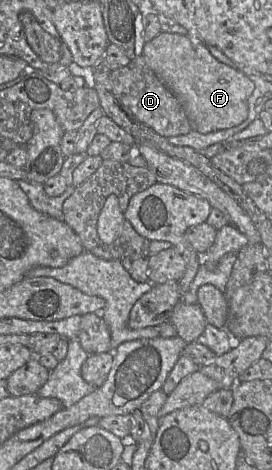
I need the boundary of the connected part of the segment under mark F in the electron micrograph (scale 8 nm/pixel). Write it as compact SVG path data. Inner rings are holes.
M161 31L157 36L145 42L142 56L147 66L157 78L176 96L181 103L192 130L206 134L228 129L241 124L249 114L248 100L254 91L253 81L242 71L218 61L205 44L195 42L187 35Z

